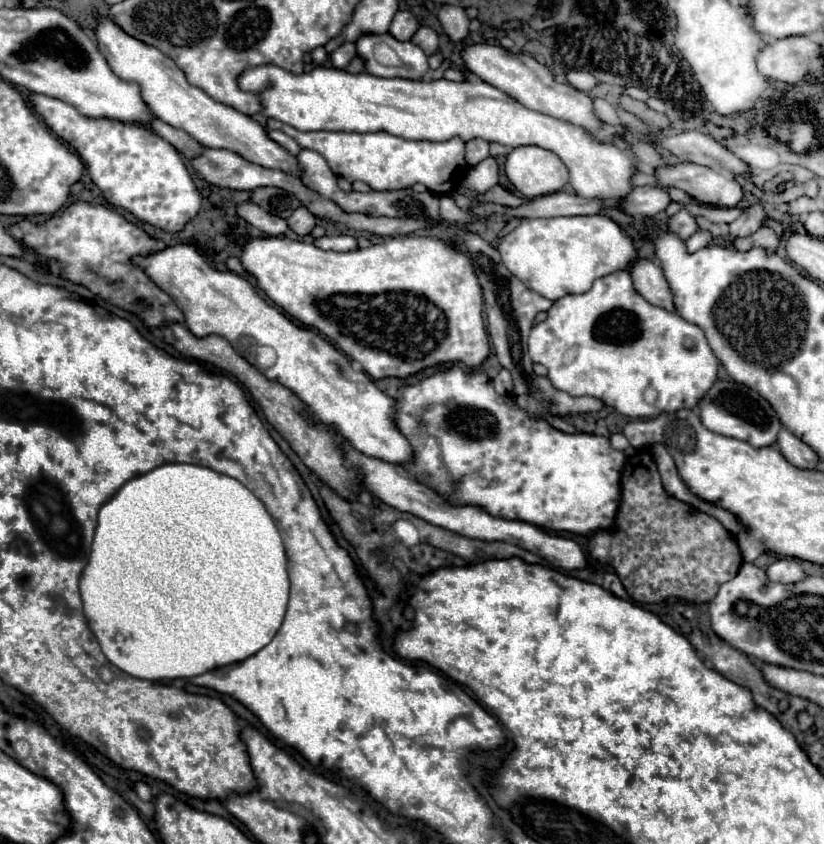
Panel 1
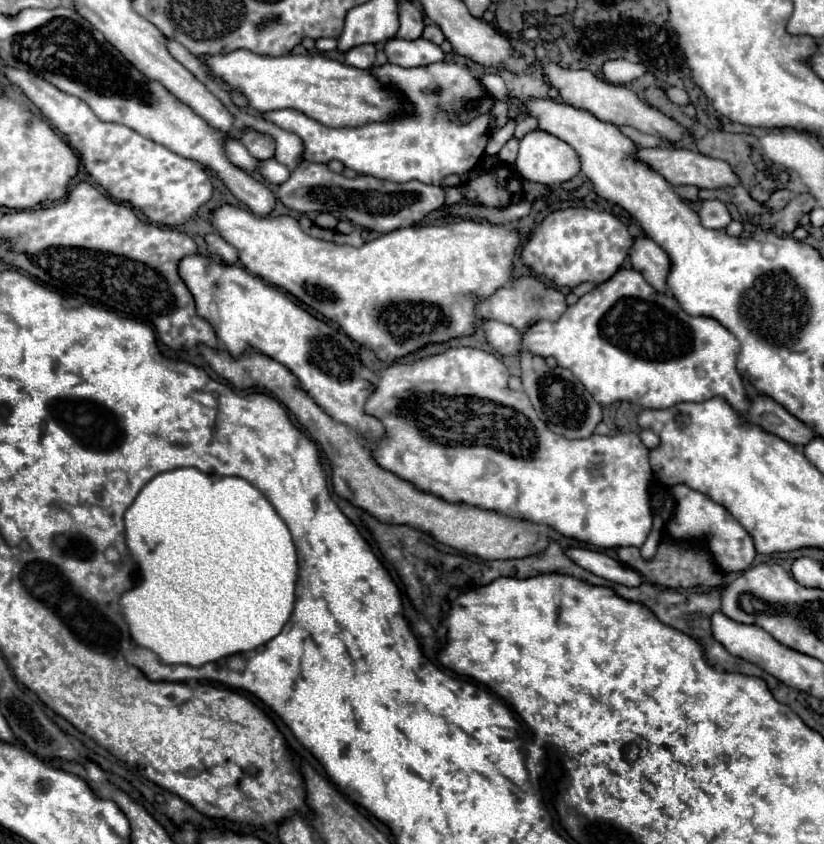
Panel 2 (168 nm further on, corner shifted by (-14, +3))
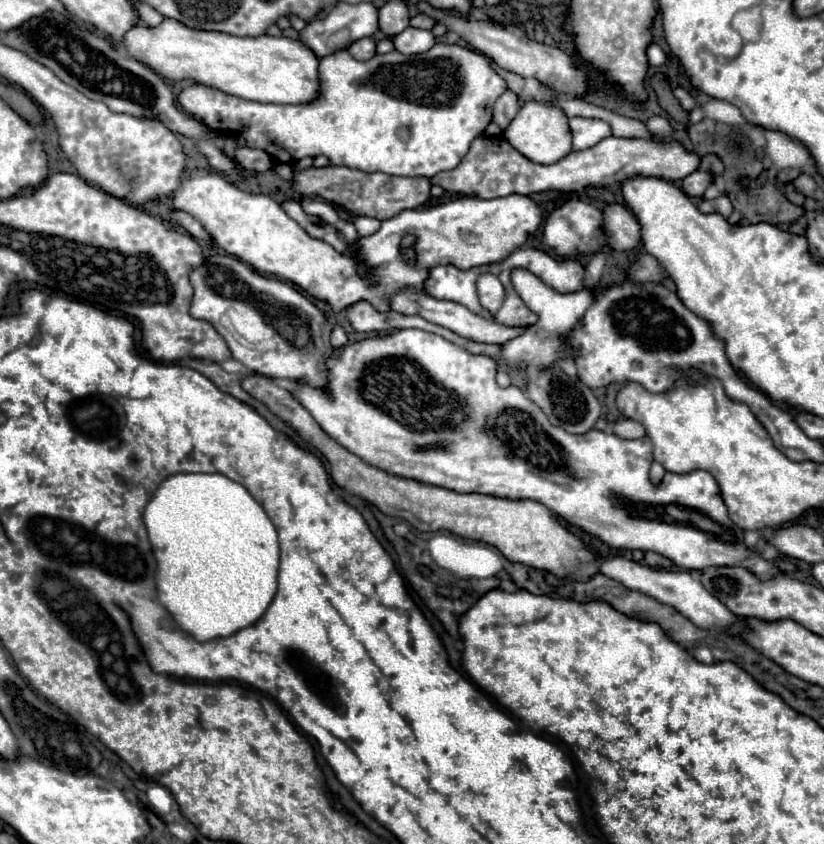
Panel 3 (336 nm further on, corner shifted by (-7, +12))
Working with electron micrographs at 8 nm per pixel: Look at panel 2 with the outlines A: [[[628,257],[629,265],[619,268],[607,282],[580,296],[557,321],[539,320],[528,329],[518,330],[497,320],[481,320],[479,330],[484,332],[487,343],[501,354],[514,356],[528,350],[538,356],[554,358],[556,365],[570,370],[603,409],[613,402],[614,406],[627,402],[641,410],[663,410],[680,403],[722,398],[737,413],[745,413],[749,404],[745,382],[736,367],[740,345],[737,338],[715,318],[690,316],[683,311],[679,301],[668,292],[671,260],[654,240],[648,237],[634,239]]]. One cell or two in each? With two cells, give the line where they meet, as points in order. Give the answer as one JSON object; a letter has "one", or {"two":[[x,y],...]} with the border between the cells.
{"A":{"two":[[628,265],[637,270],[658,291],[667,292]]}}

